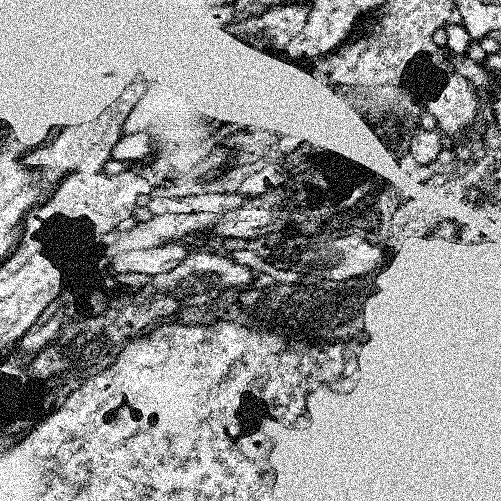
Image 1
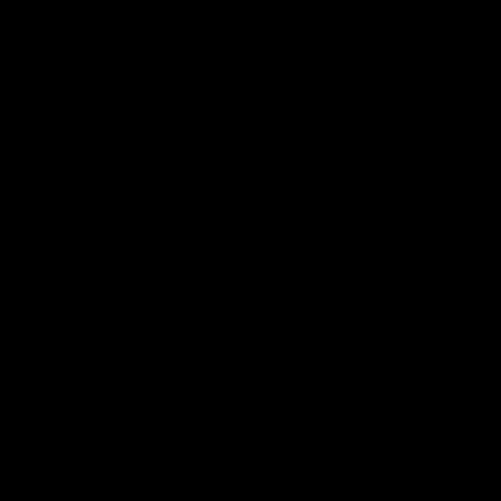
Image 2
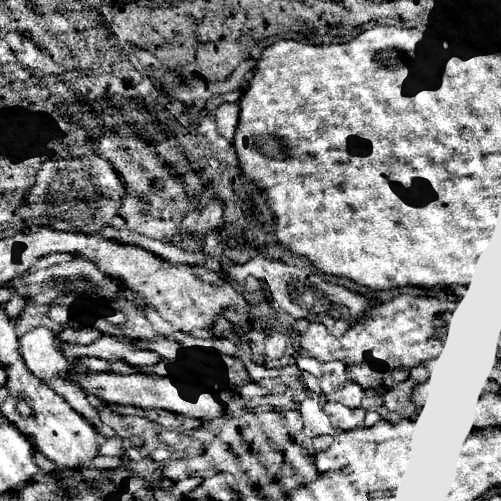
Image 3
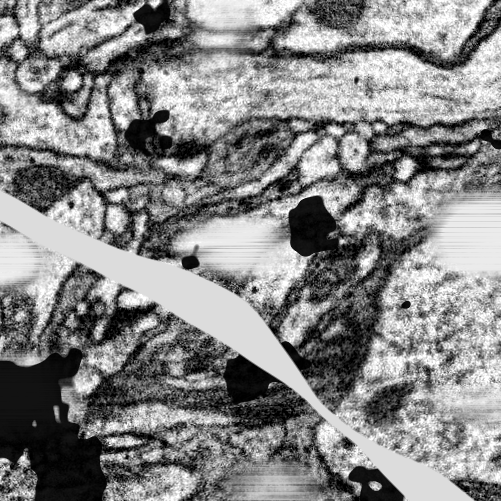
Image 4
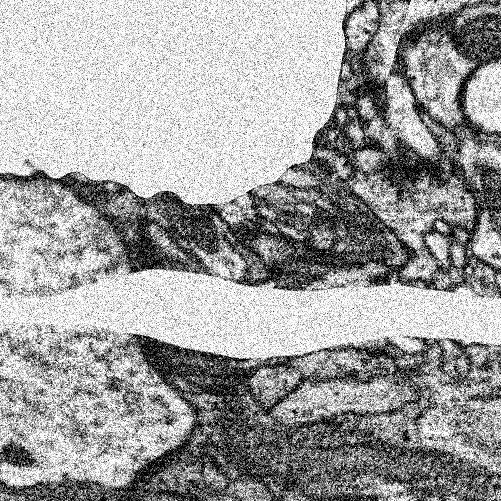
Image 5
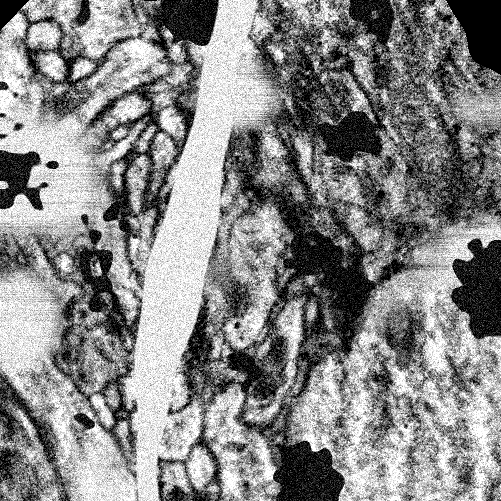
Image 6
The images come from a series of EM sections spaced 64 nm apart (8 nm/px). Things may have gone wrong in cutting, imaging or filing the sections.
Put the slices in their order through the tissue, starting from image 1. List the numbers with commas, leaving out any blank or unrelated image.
1, 5, 4, 6, 3

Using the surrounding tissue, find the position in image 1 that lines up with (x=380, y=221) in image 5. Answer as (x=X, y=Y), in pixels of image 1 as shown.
(x=385, y=88)

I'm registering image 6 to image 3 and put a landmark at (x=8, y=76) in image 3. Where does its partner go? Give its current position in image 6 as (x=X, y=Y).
(x=415, y=17)

